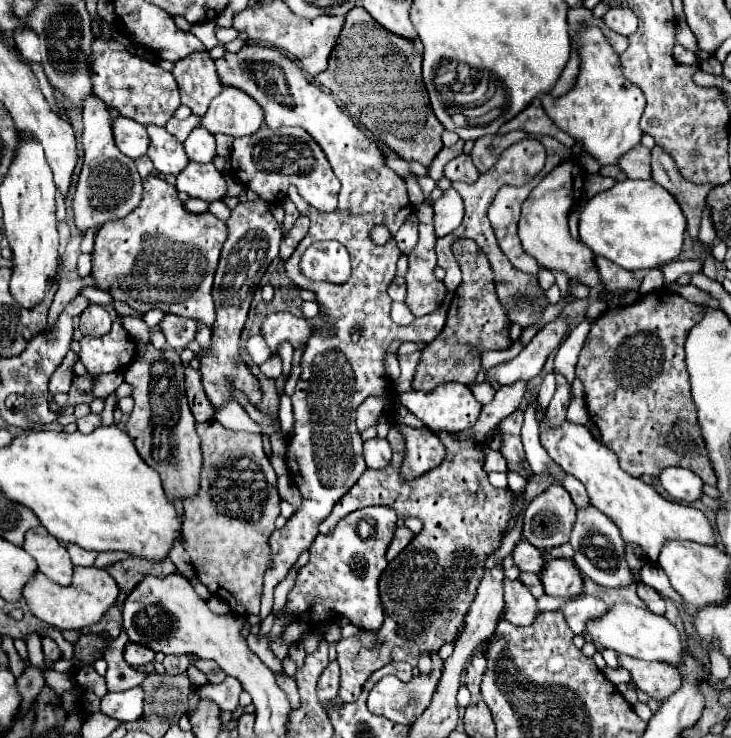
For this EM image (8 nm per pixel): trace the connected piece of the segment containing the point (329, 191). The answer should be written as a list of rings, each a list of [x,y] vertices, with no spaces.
[[[260,127],[254,135],[234,139],[232,171],[266,203],[286,199],[286,191],[290,185],[296,185],[300,195],[320,211],[334,211],[338,203],[340,181],[332,173],[324,151],[320,151],[316,141],[300,127]]]

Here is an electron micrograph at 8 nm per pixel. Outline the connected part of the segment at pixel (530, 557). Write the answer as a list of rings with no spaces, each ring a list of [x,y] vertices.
[[[528,541],[518,543],[518,547],[514,549],[514,561],[520,567],[520,571],[528,571],[528,573],[536,573],[536,575],[540,575],[540,571],[546,565],[542,551],[536,549],[534,545],[530,545]]]

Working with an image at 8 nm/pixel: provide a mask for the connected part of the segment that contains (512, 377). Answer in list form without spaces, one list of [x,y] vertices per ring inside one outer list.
[[[558,317],[556,321],[548,323],[536,337],[522,349],[522,353],[506,363],[500,363],[488,369],[488,381],[496,379],[500,385],[510,385],[514,381],[530,381],[532,377],[540,375],[546,357],[560,345],[560,341],[568,333],[566,317]]]

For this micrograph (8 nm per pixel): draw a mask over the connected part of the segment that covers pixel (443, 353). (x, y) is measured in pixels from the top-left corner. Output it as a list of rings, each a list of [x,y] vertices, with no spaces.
[[[464,239],[464,241],[456,241],[454,243],[454,255],[456,261],[460,265],[462,271],[462,283],[454,293],[454,299],[450,303],[450,311],[448,311],[448,321],[444,331],[422,351],[422,357],[418,361],[416,373],[412,377],[412,385],[414,381],[474,381],[478,371],[480,371],[480,355],[484,351],[490,349],[510,349],[512,347],[512,339],[510,339],[510,331],[508,331],[508,317],[506,317],[506,309],[500,305],[496,291],[494,291],[494,275],[490,269],[490,263],[486,259],[486,255],[480,251],[480,247],[472,241],[472,239]]]

